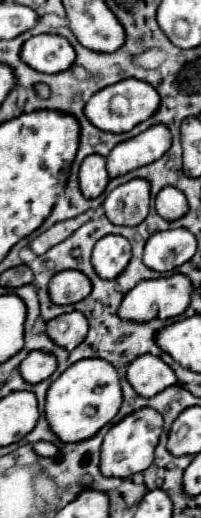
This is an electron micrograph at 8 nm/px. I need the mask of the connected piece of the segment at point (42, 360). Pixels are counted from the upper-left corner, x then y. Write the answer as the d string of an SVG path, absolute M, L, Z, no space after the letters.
M31 351L19 365L21 377L27 383L41 383L43 379L51 377L51 373L57 369L57 359L53 353L43 351Z

